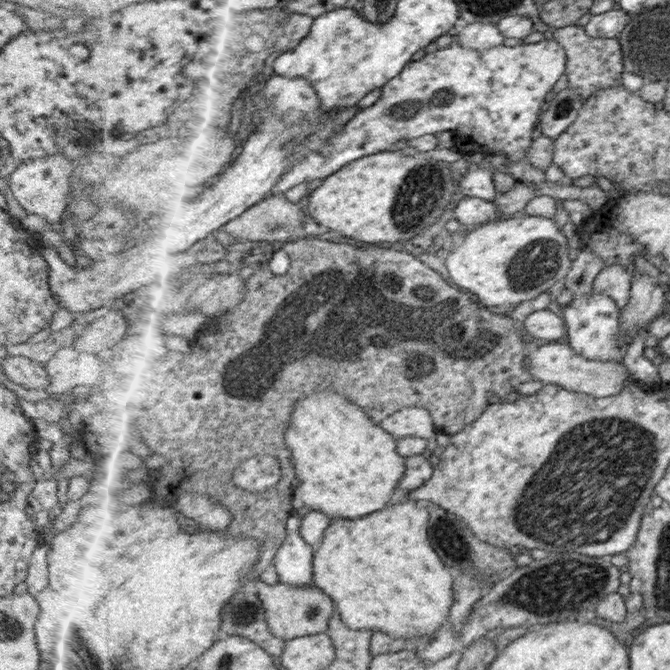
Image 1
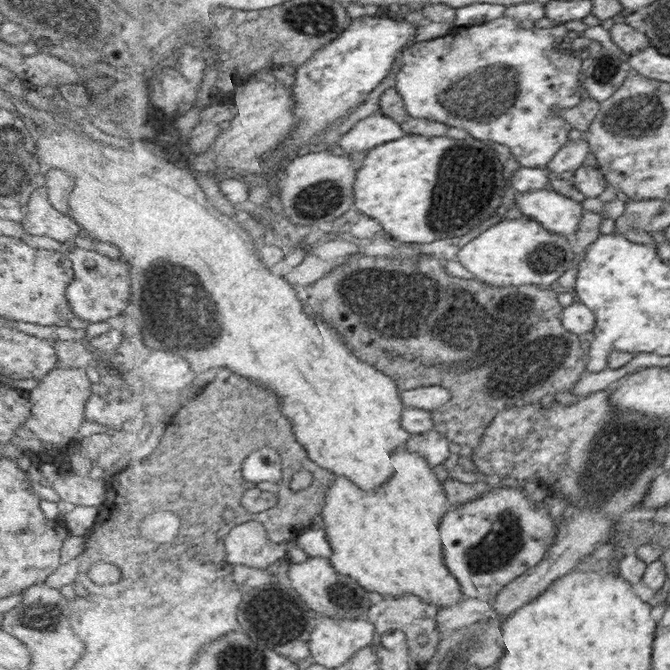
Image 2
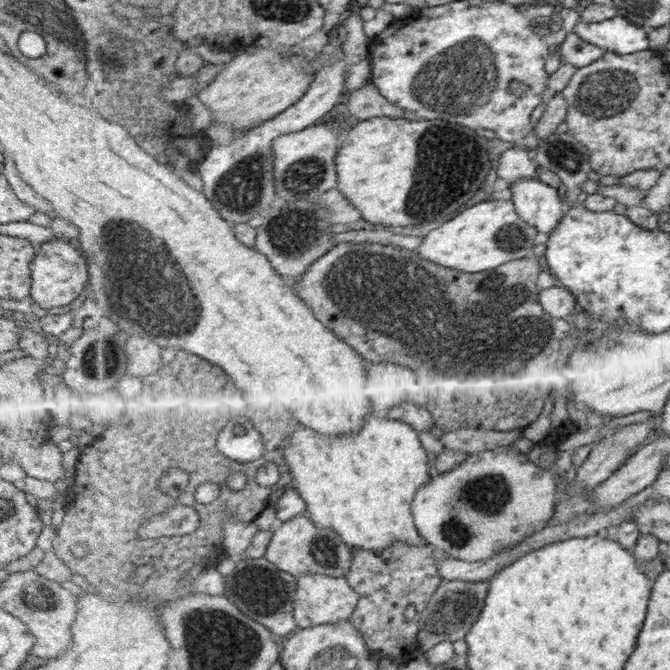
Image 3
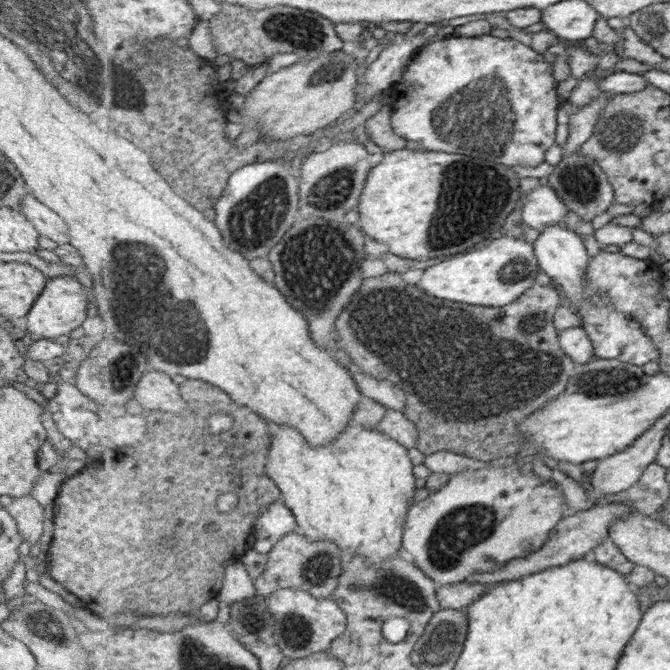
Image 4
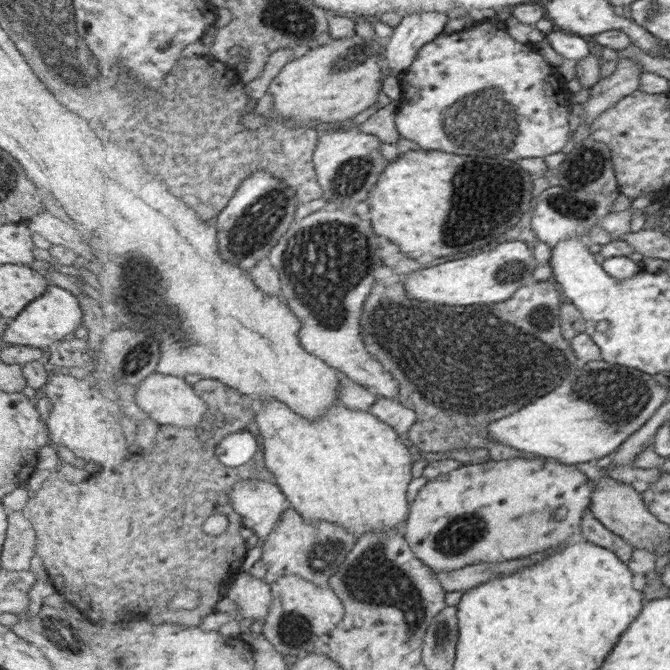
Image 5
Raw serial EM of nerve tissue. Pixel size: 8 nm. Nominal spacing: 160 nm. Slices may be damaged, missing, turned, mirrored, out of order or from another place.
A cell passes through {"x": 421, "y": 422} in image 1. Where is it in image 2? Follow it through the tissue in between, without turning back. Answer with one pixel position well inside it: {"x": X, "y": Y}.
{"x": 432, "y": 399}

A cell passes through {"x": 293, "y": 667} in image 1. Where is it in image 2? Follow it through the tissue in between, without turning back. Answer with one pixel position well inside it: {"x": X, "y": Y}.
{"x": 336, "y": 640}

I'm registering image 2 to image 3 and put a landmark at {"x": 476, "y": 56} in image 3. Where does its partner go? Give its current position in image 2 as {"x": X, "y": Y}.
{"x": 511, "y": 75}

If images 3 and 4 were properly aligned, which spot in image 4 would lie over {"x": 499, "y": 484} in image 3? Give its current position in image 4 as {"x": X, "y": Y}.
{"x": 490, "y": 519}

